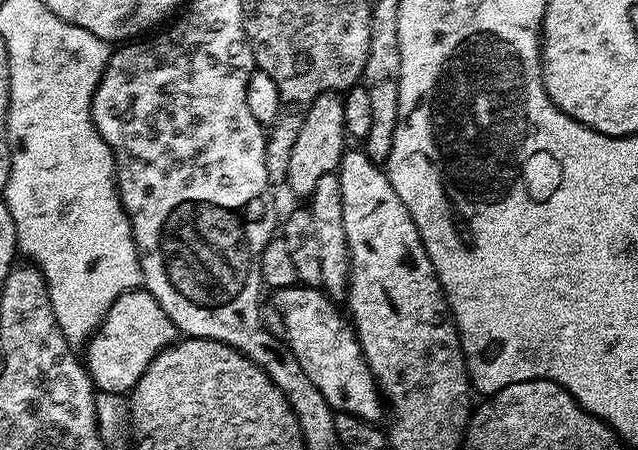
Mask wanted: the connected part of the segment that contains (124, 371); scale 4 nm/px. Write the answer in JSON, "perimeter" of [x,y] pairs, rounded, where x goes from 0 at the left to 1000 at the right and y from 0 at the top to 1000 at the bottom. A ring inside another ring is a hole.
{"perimeter":[[[221,638],[188,653],[169,689],[160,722],[132,767],[132,816],[141,849],[160,876],[197,876],[213,858],[232,813],[254,776],[274,762],[282,740],[237,649]]]}

